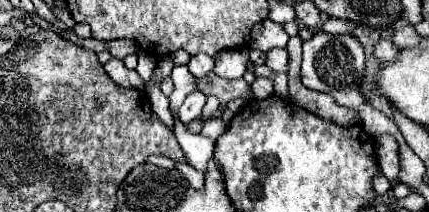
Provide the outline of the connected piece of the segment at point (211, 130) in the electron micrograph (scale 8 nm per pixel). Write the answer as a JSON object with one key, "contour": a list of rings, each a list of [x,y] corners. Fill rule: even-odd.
{"contour":[[[217,119],[217,121],[207,121],[207,123],[203,125],[201,135],[209,137],[211,141],[217,141],[217,137],[221,137],[225,129],[227,129],[227,123],[225,123],[225,121],[221,121],[221,119]]]}

